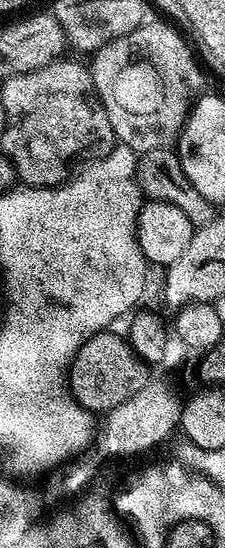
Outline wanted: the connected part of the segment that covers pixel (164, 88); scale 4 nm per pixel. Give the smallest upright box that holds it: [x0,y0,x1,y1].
[91,24,201,155]

